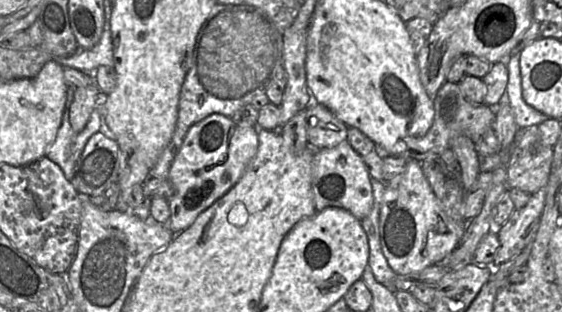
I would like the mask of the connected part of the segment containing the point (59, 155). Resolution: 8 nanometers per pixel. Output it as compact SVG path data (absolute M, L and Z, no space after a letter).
M67 87L67 97L63 110L61 125L56 138L46 151L45 156L56 163L65 178L71 182L76 163L89 138L100 130L100 110L94 107L85 128L74 133L70 125L70 106L74 99L74 88Z

